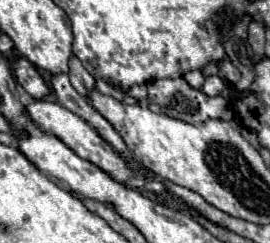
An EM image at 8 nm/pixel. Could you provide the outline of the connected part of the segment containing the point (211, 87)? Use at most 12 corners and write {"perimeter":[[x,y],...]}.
{"perimeter":[[218,76],[206,78],[206,96],[222,94],[226,84]]}

